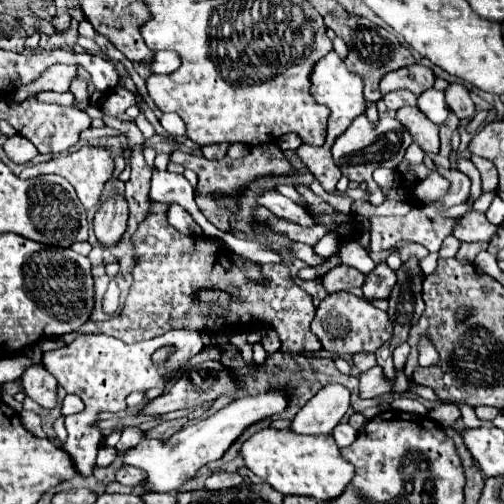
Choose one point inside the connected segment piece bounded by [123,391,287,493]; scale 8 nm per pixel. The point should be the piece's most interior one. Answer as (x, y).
(168, 464)

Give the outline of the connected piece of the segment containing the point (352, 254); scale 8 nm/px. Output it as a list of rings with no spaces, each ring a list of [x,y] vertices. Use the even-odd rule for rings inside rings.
[[[349,241],[349,243],[343,243],[339,247],[339,257],[341,257],[341,263],[343,265],[349,265],[349,267],[355,267],[359,269],[363,275],[371,273],[375,269],[375,263],[371,261],[371,257],[367,255],[367,251],[357,243],[357,241]]]

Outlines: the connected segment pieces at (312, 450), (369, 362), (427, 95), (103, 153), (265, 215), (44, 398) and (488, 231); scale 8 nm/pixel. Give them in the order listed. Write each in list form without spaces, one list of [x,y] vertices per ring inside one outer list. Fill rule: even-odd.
[[[263,427],[241,445],[239,453],[247,469],[283,495],[311,495],[327,501],[341,495],[353,479],[353,465],[341,457],[333,435],[299,435],[289,427]]]
[[[357,353],[357,355],[353,355],[353,363],[363,373],[363,371],[367,371],[367,369],[377,365],[375,363],[375,353]]]
[[[427,89],[423,95],[419,95],[417,107],[437,125],[443,123],[449,113],[449,107],[445,103],[445,95],[443,95],[443,91],[437,91],[437,89]]]
[[[85,145],[85,147],[77,149],[75,153],[67,153],[67,155],[61,155],[57,159],[51,159],[51,161],[45,161],[45,163],[37,163],[37,165],[33,165],[33,171],[35,173],[57,173],[57,175],[65,177],[75,187],[83,207],[91,209],[91,207],[95,207],[99,203],[99,197],[101,197],[101,191],[103,191],[105,183],[113,177],[115,157],[113,157],[109,147],[103,147],[103,145],[89,147],[89,145]]]
[[[259,207],[257,213],[255,213],[259,219],[267,221],[269,225],[273,225],[273,229],[277,233],[287,235],[293,242],[301,242],[314,246],[320,239],[322,239],[328,232],[329,229],[325,225],[315,225],[311,228],[301,227],[294,223],[289,223],[284,219],[275,217],[271,211],[267,211],[265,207]]]
[[[41,365],[27,367],[21,375],[21,383],[23,383],[23,389],[25,389],[27,397],[31,397],[33,401],[37,401],[39,405],[43,405],[47,409],[55,407],[57,381]]]
[[[469,211],[459,219],[459,225],[455,227],[453,235],[459,241],[491,241],[491,237],[499,231],[497,225],[491,225],[485,217],[485,213]]]

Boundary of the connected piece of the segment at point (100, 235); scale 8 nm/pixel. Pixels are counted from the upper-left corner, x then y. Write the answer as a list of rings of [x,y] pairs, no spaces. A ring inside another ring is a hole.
[[[115,195],[109,197],[105,203],[101,203],[101,207],[95,213],[93,225],[95,225],[95,237],[105,249],[111,249],[119,243],[121,235],[127,229],[127,217],[129,209],[125,197]]]

